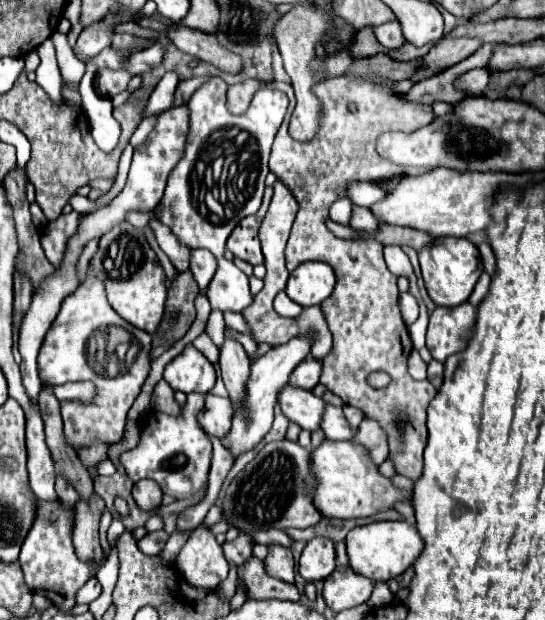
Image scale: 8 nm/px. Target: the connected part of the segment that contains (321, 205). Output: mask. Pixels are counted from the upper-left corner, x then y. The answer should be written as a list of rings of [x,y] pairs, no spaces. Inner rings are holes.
[[[352,77],[322,81],[322,89],[318,89],[316,95],[324,99],[324,123],[320,123],[316,139],[308,143],[300,143],[288,135],[288,117],[296,105],[292,85],[282,81],[272,81],[270,85],[284,91],[290,99],[286,119],[272,145],[270,171],[274,171],[276,177],[292,191],[300,205],[286,245],[286,269],[294,271],[304,261],[320,259],[332,265],[336,273],[336,289],[322,305],[328,327],[334,335],[334,345],[322,359],[324,369],[320,383],[324,383],[346,405],[356,407],[368,419],[378,421],[378,425],[386,431],[390,447],[388,459],[394,463],[396,473],[416,481],[422,475],[422,453],[428,439],[426,409],[434,399],[436,389],[430,381],[416,381],[408,373],[406,359],[412,351],[412,341],[398,309],[398,277],[388,271],[380,243],[374,239],[338,238],[326,227],[324,219],[332,201],[336,201],[336,197],[344,197],[348,181],[376,181],[398,173],[406,175],[426,171],[396,167],[394,163],[380,159],[374,151],[376,137],[392,131],[388,117],[392,115],[396,99],[388,89],[388,81],[380,85],[354,81]],[[374,371],[384,371],[390,375],[392,381],[388,387],[374,389],[368,385],[368,375]]]

